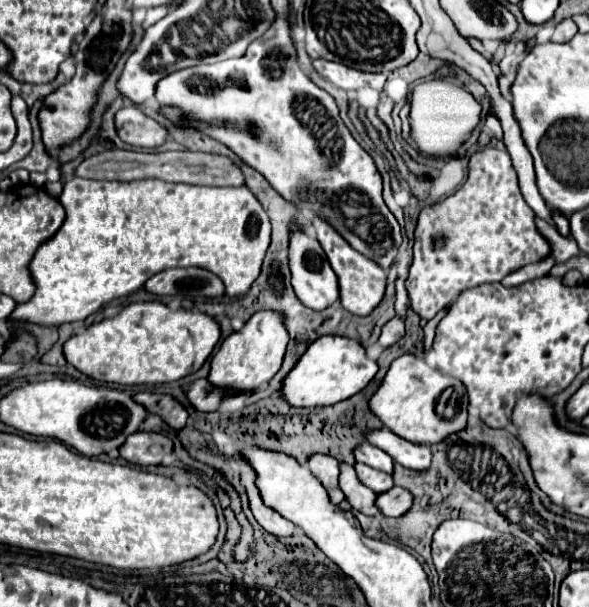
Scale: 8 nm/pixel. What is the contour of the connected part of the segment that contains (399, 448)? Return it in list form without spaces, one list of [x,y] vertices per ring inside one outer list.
[[[383,426],[379,430],[369,430],[365,434],[365,440],[369,444],[385,450],[387,454],[391,454],[391,458],[405,468],[413,468],[413,470],[429,468],[429,462],[431,462],[429,446],[427,444],[413,444],[413,442],[393,434],[391,430],[387,430],[387,426]]]

